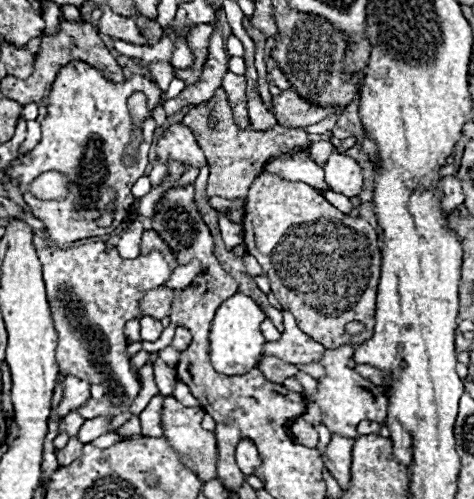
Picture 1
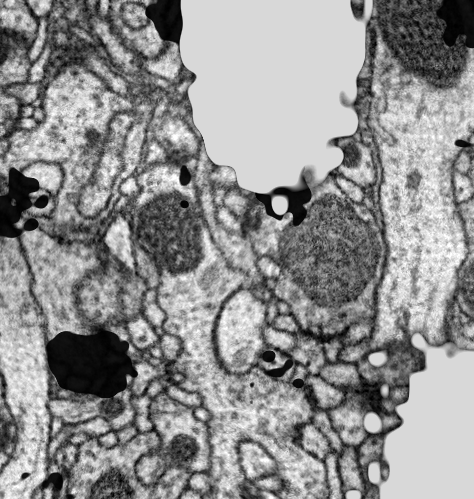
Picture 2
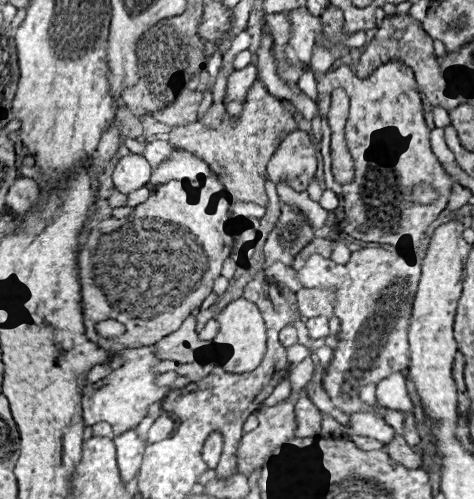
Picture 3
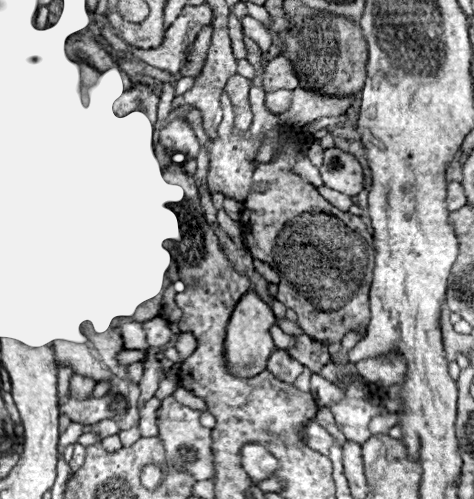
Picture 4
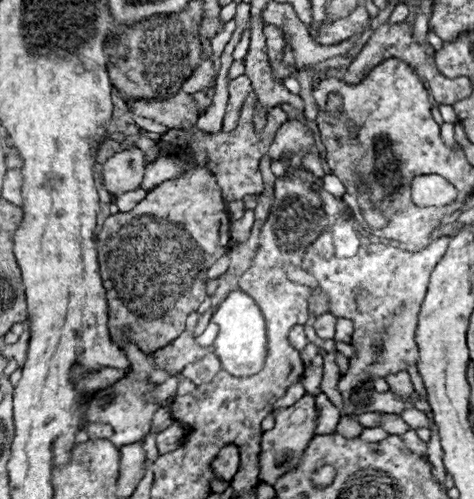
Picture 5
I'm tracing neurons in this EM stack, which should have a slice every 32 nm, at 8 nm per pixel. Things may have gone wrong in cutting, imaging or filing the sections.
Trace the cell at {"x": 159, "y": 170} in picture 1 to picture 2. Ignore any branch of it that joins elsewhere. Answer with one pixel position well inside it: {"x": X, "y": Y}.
{"x": 157, "y": 154}

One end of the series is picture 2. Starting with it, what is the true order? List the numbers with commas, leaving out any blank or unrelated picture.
2, 4, 5, 1, 3

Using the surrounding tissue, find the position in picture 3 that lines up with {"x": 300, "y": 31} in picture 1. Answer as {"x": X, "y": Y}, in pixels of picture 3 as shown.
{"x": 171, "y": 34}

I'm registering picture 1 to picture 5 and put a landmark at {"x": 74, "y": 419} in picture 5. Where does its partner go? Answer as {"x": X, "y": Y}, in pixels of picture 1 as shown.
{"x": 396, "y": 414}

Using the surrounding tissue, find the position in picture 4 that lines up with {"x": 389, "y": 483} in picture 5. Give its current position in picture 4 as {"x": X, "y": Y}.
{"x": 99, "y": 494}

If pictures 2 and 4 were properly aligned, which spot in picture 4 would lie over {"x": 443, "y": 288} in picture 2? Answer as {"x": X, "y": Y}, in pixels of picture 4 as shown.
{"x": 432, "y": 288}

